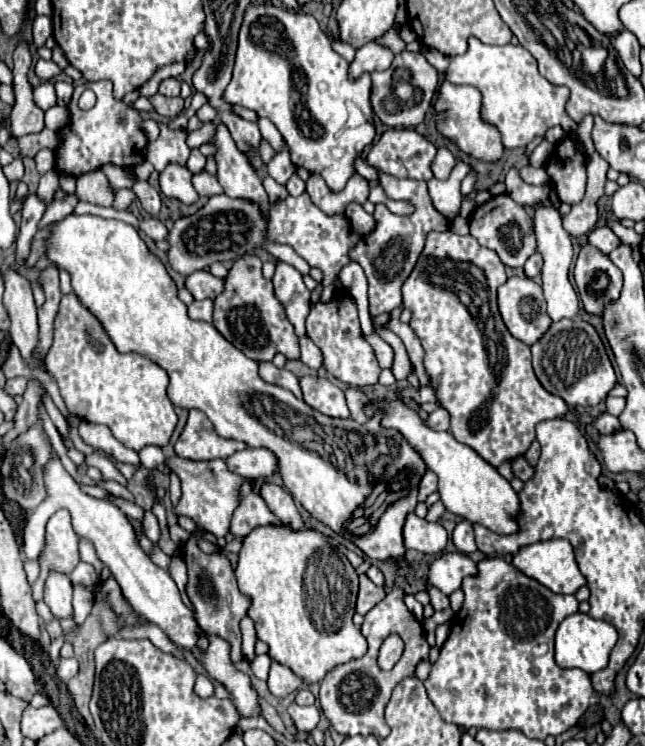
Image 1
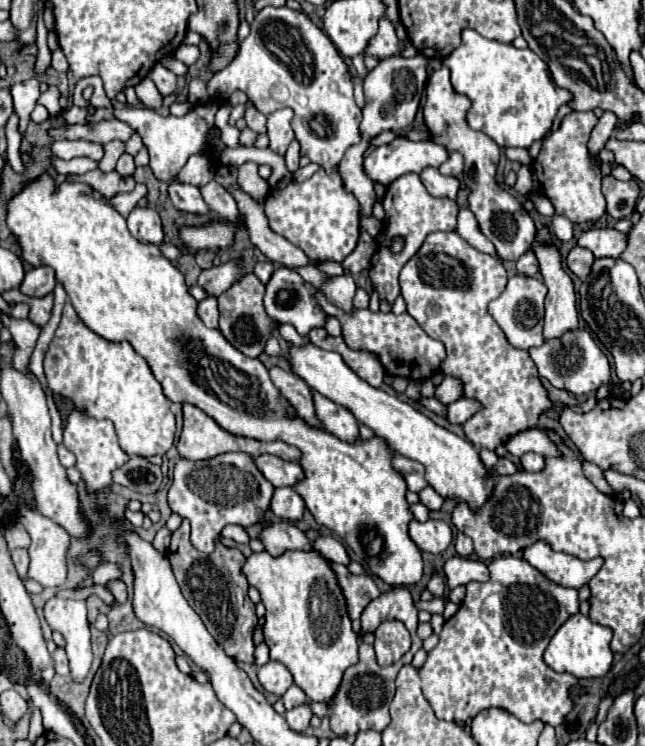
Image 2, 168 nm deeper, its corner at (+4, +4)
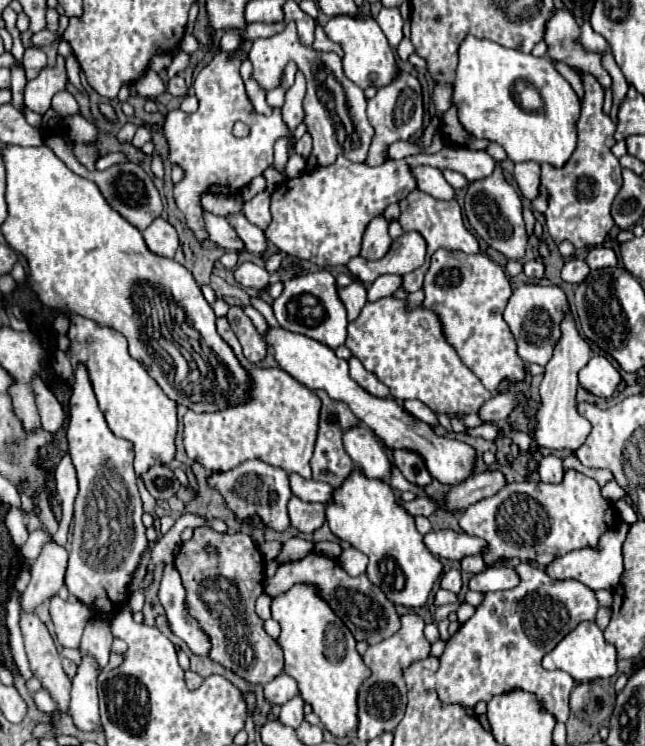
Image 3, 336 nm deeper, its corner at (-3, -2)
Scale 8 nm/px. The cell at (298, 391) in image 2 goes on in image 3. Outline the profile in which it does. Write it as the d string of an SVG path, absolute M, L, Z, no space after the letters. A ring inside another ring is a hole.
M315 392L321 402L323 402L323 408L321 408L321 422L319 422L319 434L317 434L317 444L315 444L315 452L313 452L313 458L311 458L311 468L313 468L313 480L321 480L321 482L327 482L335 488L339 488L347 476L351 474L353 470L353 462L351 458L347 456L347 452L343 450L343 444L341 444L341 438L343 438L343 432L347 432L349 428L353 426L359 426L361 420L357 420L357 416L353 416L353 412L349 410L349 406L345 402L337 402L333 398L329 398L325 392Z

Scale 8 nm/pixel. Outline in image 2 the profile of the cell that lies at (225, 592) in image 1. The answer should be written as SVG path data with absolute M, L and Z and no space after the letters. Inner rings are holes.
M182 520L182 526L172 532L172 544L168 548L168 558L172 562L174 576L182 588L184 598L194 608L194 612L202 618L208 632L222 644L228 656L236 662L254 662L254 644L252 630L258 624L254 602L248 596L248 582L240 574L240 566L244 556L238 550L230 550L224 544L216 542L212 554L202 554L190 542L190 522ZM240 590L240 598L238 598Z

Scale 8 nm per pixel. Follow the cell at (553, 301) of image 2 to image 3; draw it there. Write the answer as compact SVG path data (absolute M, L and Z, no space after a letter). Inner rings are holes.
M571 314L565 316L565 320L561 324L561 332L563 332L563 336L555 346L553 358L545 366L543 382L539 386L541 406L539 406L539 410L535 414L535 428L533 428L533 436L531 436L531 448L529 448L531 456L527 460L527 478L533 480L533 482L539 482L537 460L533 458L537 452L541 452L541 450L559 450L559 448L577 450L591 432L591 424L577 412L577 402L575 402L575 392L577 392L577 386L579 386L577 372L591 358L591 350L589 350L587 342L585 342L585 338L579 336Z

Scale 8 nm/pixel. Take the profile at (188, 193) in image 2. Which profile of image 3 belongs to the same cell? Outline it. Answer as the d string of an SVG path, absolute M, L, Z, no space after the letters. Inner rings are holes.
M205 212L203 216L205 216L205 228L209 232L209 240L213 240L215 244L227 250L235 250L235 252L245 250L245 244L241 244L241 238L237 236L237 232L233 232L233 226L225 218L213 216L209 212Z

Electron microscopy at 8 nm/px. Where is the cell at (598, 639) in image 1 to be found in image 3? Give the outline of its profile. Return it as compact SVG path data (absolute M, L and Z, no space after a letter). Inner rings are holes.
M581 622L575 630L571 630L549 654L543 656L545 670L563 670L567 672L577 684L591 682L595 678L611 678L617 672L617 652L611 644L605 642L603 632L595 622Z

